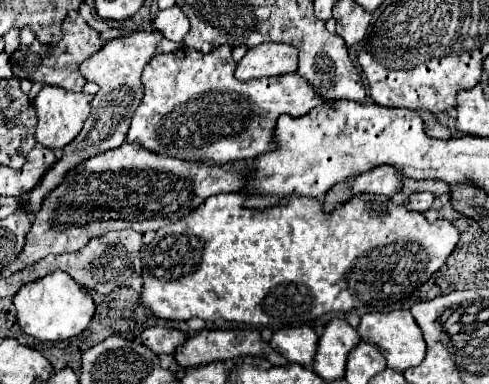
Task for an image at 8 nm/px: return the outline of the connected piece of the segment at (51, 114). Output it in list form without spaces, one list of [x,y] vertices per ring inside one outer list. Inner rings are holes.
[[[44,85],[42,91],[38,93],[38,97],[34,99],[34,107],[38,113],[38,125],[36,125],[36,141],[42,147],[48,149],[62,149],[66,147],[82,129],[88,113],[90,113],[90,101],[92,95],[86,93],[74,93],[74,91],[66,91],[62,87],[52,87],[52,85]]]

